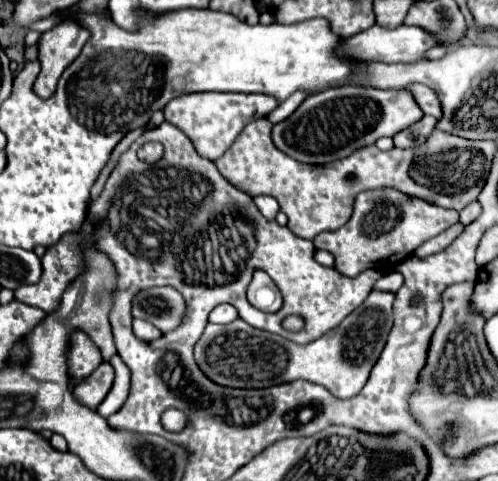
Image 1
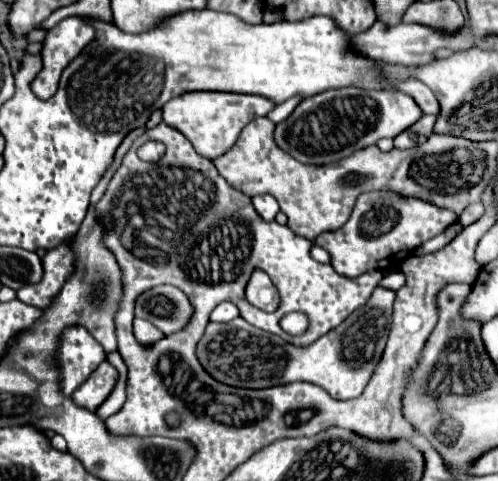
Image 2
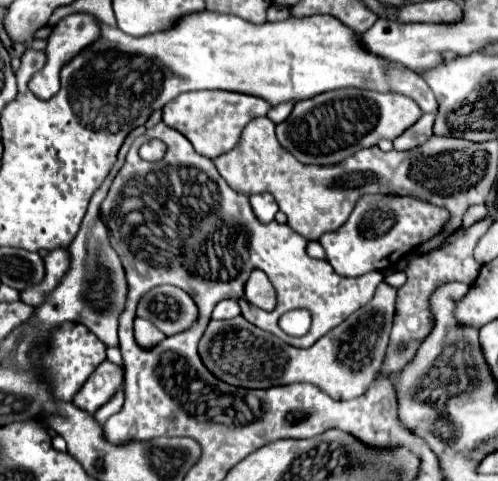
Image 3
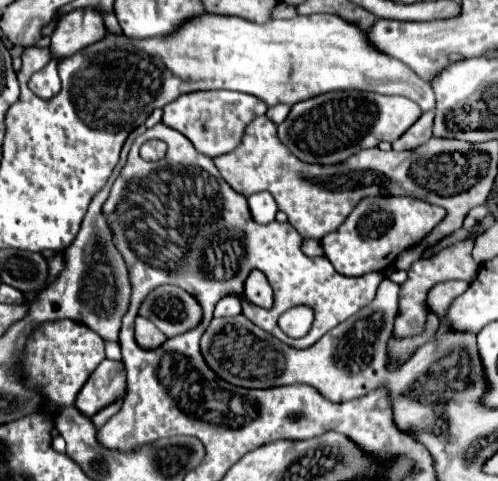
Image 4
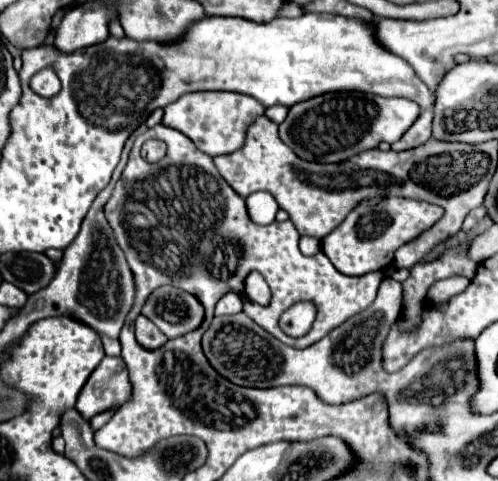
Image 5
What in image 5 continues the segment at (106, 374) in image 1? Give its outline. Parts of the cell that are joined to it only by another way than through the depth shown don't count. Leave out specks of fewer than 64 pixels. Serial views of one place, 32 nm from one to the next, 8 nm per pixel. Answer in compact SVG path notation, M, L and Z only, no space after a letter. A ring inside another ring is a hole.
M104 356L84 384L76 410L84 420L106 410L116 410L132 398L132 384L122 356Z

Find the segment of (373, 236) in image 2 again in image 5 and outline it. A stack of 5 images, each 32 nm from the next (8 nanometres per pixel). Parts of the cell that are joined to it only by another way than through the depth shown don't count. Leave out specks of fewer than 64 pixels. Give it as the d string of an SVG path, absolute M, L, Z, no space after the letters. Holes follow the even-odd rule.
M372 198L360 202L346 220L334 228L324 240L322 250L334 264L334 268L348 276L362 276L380 268L386 268L394 260L394 252L400 244L410 242L422 230L430 228L444 210L436 204L408 200L408 198Z

